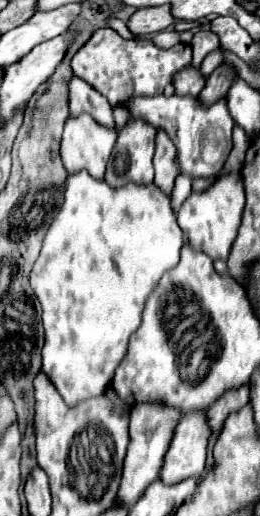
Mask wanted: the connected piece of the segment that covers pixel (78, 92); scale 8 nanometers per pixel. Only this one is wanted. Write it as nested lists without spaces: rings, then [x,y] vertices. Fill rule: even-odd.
[[[73,76],[69,80],[69,110],[73,116],[87,112],[91,114],[99,124],[105,124],[113,128],[113,116],[111,116],[111,104],[97,92],[93,86],[85,84],[79,76]]]

